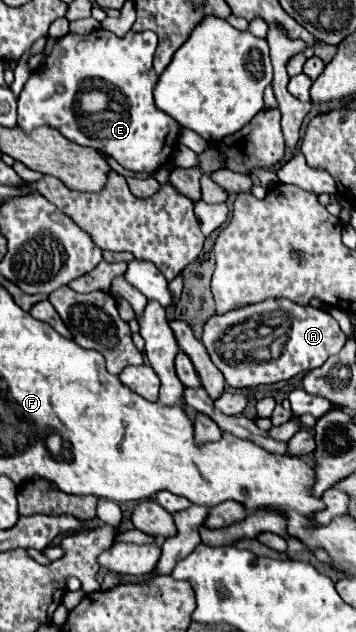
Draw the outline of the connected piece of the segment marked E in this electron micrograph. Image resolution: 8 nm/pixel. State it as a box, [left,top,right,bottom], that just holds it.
[18,29,180,175]

